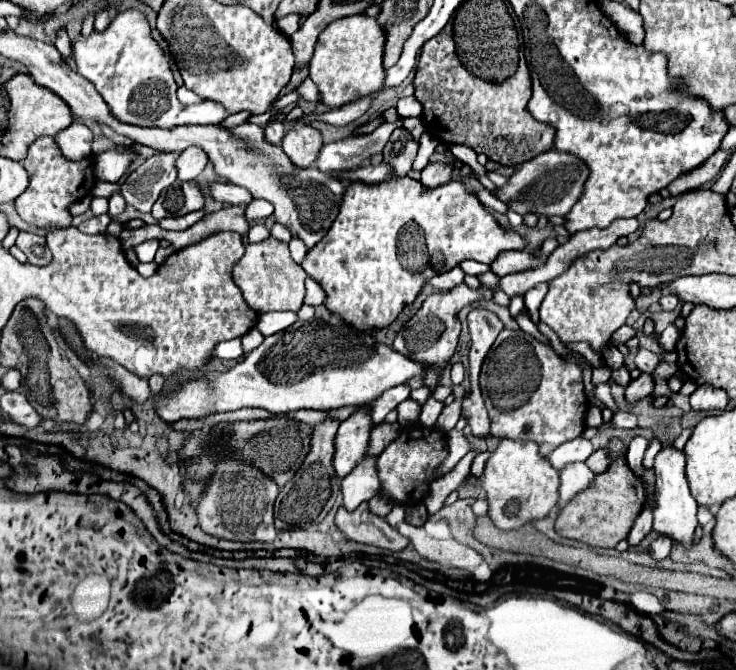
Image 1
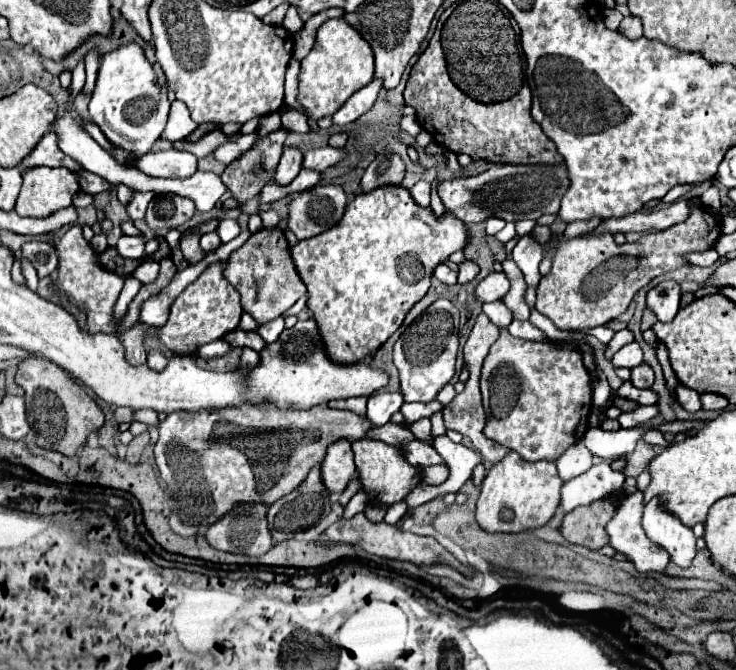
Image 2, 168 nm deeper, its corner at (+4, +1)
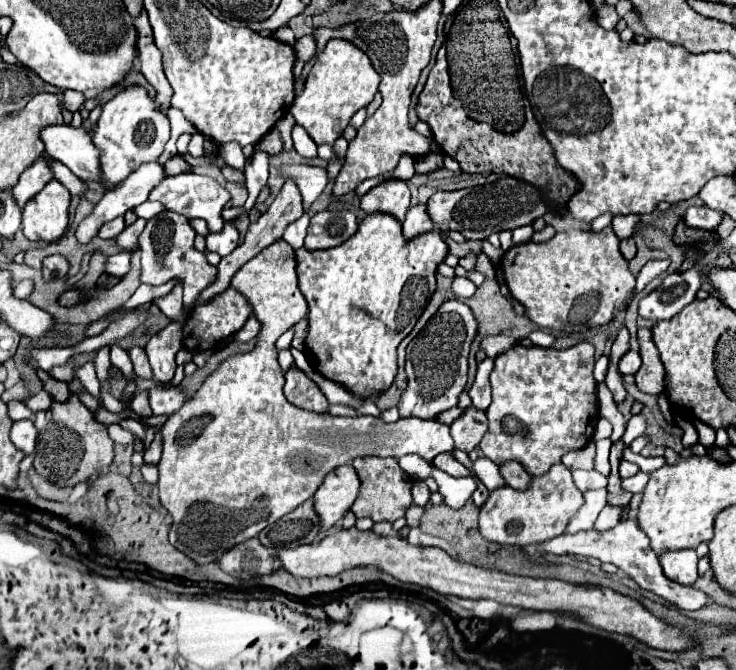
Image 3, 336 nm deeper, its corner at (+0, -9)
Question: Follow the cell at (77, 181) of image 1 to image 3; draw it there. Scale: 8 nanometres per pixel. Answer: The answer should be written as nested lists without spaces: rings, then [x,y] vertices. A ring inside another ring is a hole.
[[[51,179],[23,209],[23,233],[31,241],[57,241],[67,229],[69,191]]]

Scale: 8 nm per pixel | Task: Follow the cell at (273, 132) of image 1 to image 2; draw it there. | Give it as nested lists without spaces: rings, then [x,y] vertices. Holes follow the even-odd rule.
[[[273,131],[227,165],[221,179],[233,193],[233,199],[239,201],[239,207],[253,199],[263,189],[263,185],[273,179],[285,137],[287,135],[283,131]]]

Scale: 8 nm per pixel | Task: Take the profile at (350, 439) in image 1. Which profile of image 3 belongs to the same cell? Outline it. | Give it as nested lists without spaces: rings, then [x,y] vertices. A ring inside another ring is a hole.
[[[341,465],[325,477],[315,493],[315,513],[321,521],[321,531],[333,527],[351,509],[359,495],[359,477],[351,465]]]

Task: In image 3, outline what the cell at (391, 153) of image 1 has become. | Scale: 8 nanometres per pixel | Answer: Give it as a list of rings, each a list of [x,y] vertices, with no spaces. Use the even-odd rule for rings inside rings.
[[[385,181],[361,197],[361,209],[365,213],[387,213],[401,221],[409,209],[409,201],[411,195],[407,183]]]

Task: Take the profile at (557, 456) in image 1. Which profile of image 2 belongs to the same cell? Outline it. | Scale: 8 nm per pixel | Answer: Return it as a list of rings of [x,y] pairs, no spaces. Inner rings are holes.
[[[579,441],[579,443],[571,445],[571,447],[555,461],[555,465],[557,465],[559,477],[561,477],[563,481],[567,481],[567,479],[583,473],[585,469],[589,469],[589,467],[593,465],[593,455],[591,455],[589,449]]]

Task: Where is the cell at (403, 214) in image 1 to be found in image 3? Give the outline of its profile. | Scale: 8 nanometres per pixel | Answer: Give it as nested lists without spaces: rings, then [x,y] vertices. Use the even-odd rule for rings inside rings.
[[[373,213],[361,221],[357,233],[347,239],[347,243],[325,251],[307,251],[303,247],[295,253],[299,289],[309,303],[309,331],[305,345],[313,357],[311,365],[315,371],[361,399],[387,391],[397,375],[397,345],[409,335],[435,291],[435,271],[447,255],[441,233],[431,231],[407,241],[401,233],[401,223],[395,221],[395,217]]]

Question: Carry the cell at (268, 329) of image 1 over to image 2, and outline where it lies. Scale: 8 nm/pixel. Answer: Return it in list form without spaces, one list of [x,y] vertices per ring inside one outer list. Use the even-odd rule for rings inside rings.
[[[277,317],[275,321],[269,321],[267,325],[261,325],[257,329],[257,333],[263,337],[265,343],[271,343],[271,341],[277,341],[279,333],[283,331],[283,327],[285,327],[285,319],[283,317]]]

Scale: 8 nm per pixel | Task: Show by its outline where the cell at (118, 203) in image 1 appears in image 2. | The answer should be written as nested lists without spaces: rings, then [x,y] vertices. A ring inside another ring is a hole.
[[[79,171],[77,173],[79,185],[85,193],[103,193],[103,191],[111,191],[111,185],[107,185],[107,181],[103,181],[103,177],[95,175],[95,173],[87,173],[87,171]]]

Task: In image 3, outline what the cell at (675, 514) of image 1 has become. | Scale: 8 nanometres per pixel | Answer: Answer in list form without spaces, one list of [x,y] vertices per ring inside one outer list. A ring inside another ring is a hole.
[[[681,549],[681,551],[669,551],[659,557],[663,573],[667,579],[681,583],[681,585],[693,585],[697,579],[697,553],[693,549]]]

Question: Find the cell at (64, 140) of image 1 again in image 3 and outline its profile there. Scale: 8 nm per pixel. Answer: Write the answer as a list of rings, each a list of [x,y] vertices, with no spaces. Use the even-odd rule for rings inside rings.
[[[41,157],[21,175],[21,179],[17,181],[17,185],[11,191],[19,209],[23,209],[25,203],[47,185],[47,181],[51,181],[51,169],[49,169],[49,161],[45,157]]]

